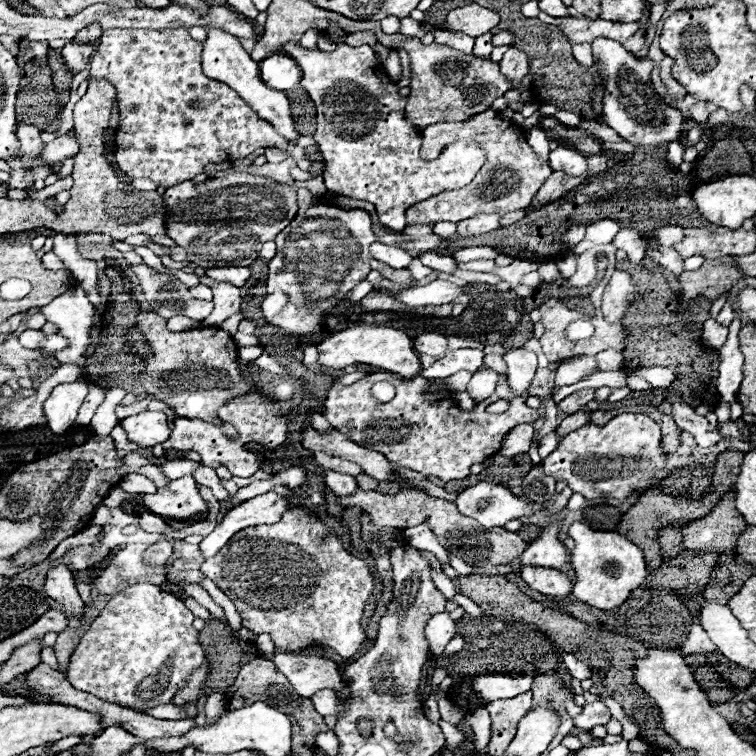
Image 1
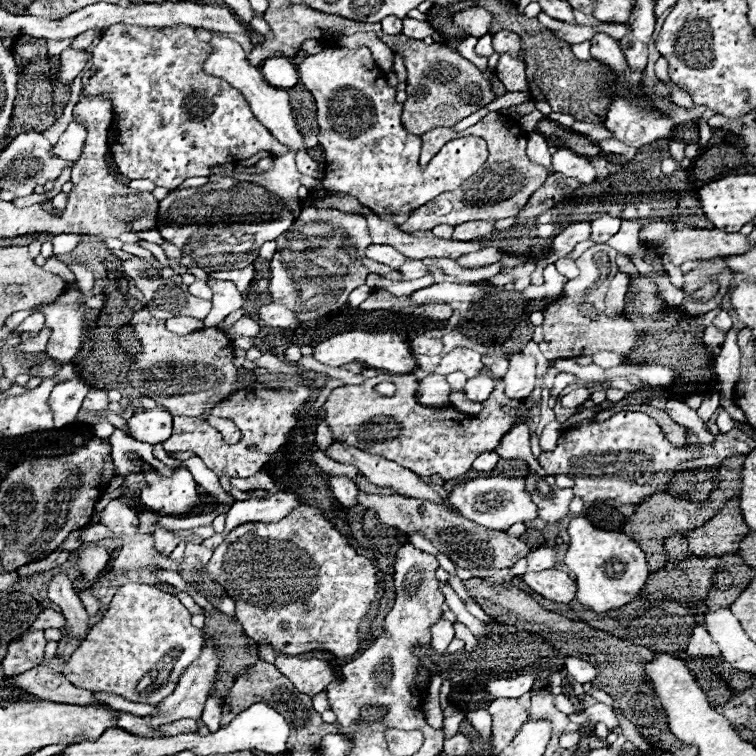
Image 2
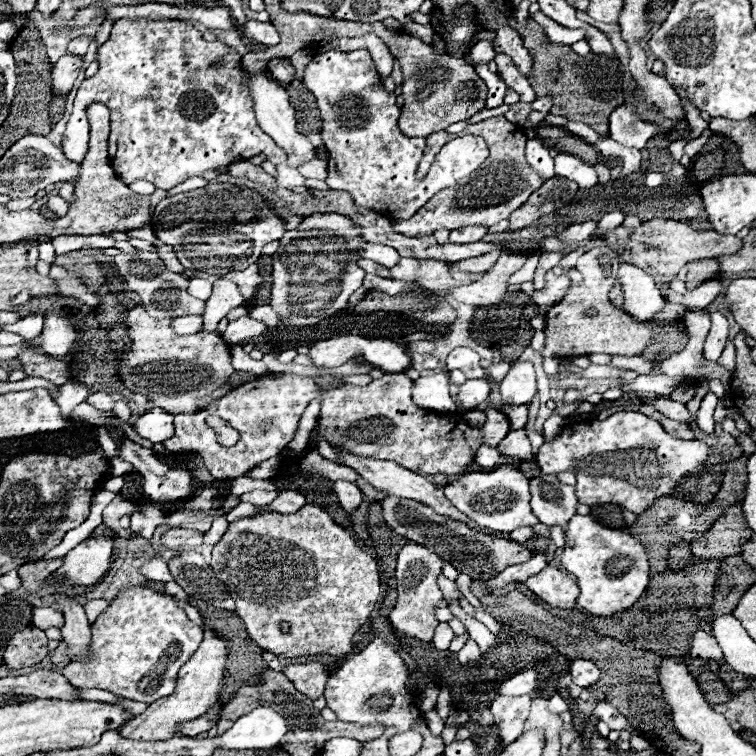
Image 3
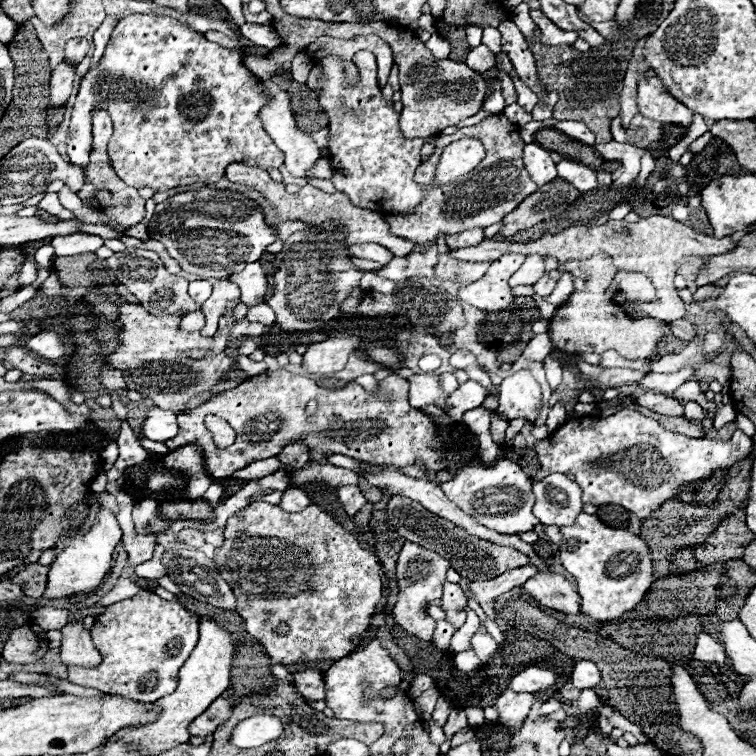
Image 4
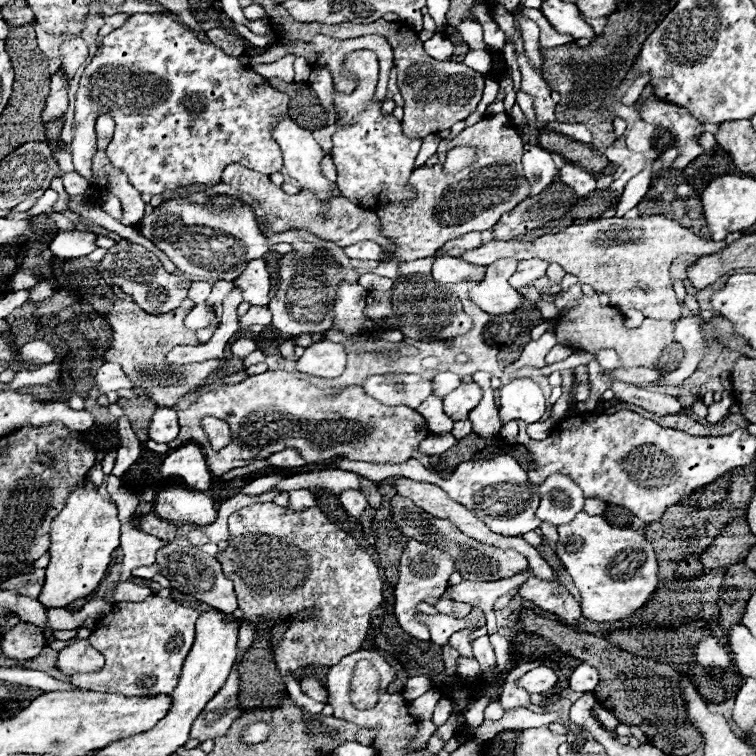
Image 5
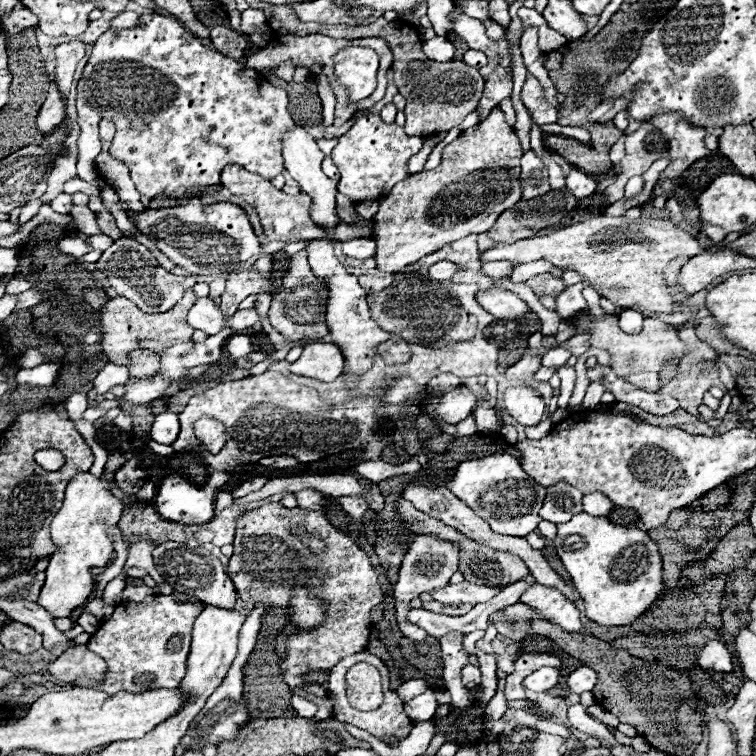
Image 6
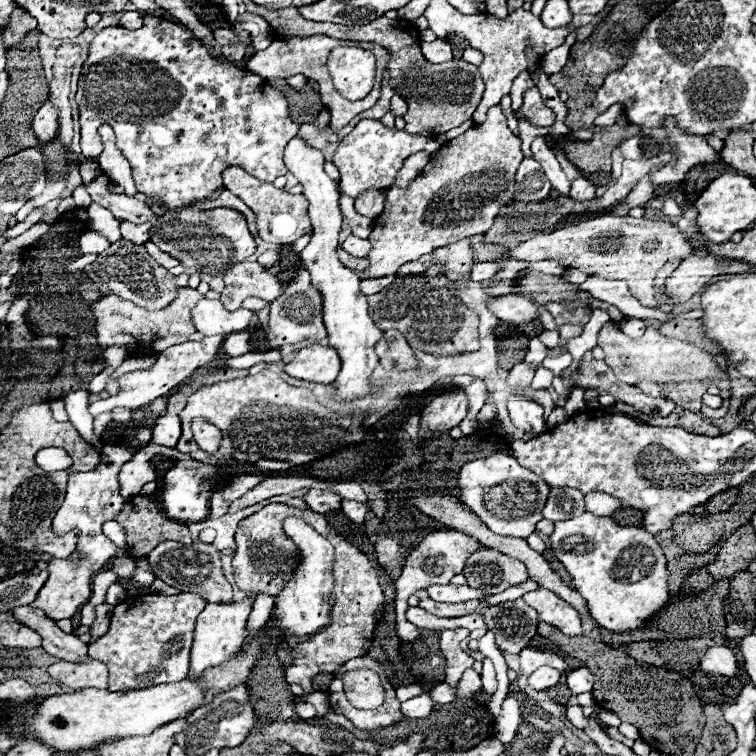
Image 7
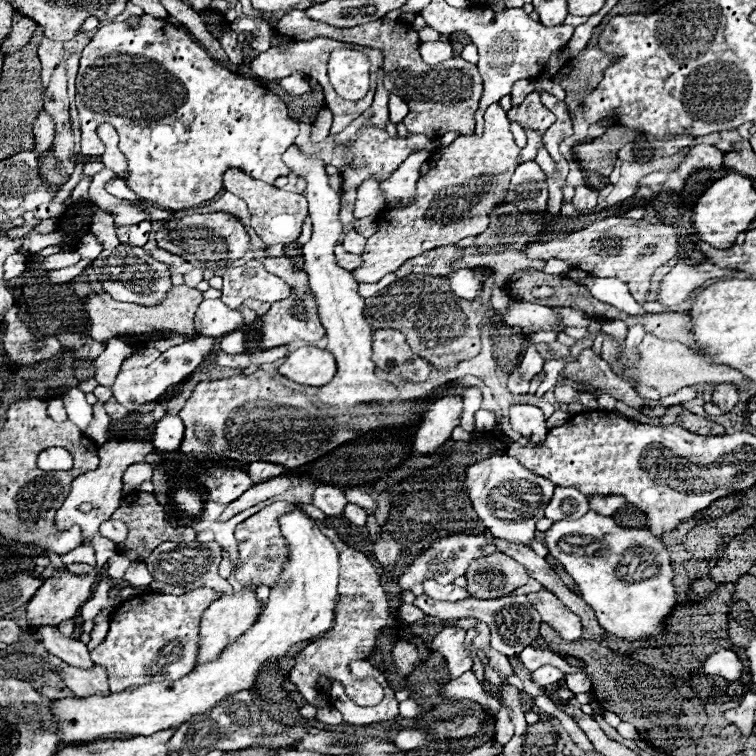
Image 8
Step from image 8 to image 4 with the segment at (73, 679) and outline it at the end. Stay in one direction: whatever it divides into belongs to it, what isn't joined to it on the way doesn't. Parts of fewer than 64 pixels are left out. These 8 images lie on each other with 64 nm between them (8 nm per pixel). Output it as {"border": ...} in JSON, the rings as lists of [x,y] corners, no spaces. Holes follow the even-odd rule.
{"border":[[[76,620],[74,624],[62,628],[62,632],[64,632],[64,638],[62,638],[62,648],[60,648],[60,658],[68,668],[70,666],[94,668],[96,664],[100,664],[102,656],[100,652],[96,652],[90,640],[90,632],[84,630],[82,620]]]}

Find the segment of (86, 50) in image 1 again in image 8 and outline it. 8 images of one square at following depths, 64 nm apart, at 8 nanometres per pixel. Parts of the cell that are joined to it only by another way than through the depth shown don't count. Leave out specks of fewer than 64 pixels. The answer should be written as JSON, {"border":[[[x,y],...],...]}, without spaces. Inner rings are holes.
{"border":[[[44,110],[40,112],[40,116],[34,122],[34,136],[36,136],[34,152],[38,158],[42,158],[50,150],[52,140],[54,140],[54,122]]]}

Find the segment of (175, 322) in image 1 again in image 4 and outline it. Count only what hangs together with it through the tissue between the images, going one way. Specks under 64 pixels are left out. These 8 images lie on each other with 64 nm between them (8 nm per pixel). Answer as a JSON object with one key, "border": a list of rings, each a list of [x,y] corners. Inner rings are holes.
{"border":[[[196,310],[196,312],[190,312],[190,314],[186,314],[184,318],[182,318],[182,330],[186,330],[186,332],[196,332],[196,330],[202,330],[206,324],[206,320],[204,320],[204,312],[202,310]]]}

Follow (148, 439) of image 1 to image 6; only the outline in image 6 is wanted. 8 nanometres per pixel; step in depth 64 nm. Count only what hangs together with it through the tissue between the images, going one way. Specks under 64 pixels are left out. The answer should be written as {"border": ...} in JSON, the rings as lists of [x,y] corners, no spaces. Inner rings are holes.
{"border":[[[162,412],[156,416],[154,424],[152,424],[152,440],[158,444],[166,444],[172,446],[176,436],[180,432],[180,422],[178,422],[178,414],[176,412]]]}

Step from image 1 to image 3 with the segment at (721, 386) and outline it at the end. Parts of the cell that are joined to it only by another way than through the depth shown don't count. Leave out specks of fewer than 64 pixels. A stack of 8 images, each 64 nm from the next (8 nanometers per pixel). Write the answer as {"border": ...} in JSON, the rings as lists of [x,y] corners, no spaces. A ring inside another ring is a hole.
{"border":[[[726,342],[726,348],[718,360],[718,364],[722,364],[728,372],[734,372],[734,360],[736,360],[736,352],[734,352],[734,344]]]}

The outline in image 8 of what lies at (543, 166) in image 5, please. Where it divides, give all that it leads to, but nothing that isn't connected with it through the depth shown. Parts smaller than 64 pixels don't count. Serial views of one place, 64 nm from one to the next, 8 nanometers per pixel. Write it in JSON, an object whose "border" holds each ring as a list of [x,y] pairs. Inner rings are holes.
{"border":[[[536,162],[520,164],[510,180],[510,188],[506,192],[508,204],[520,206],[522,212],[544,212],[548,210],[548,184],[546,176]]]}

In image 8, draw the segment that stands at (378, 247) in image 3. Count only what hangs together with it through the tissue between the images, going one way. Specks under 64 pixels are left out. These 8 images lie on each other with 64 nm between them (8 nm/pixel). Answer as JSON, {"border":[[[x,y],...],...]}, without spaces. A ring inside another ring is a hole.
{"border":[[[350,230],[350,232],[346,232],[344,238],[342,238],[342,246],[344,246],[346,252],[350,252],[350,254],[358,254],[358,256],[360,256],[360,254],[364,252],[366,238],[360,236],[356,230]]]}

